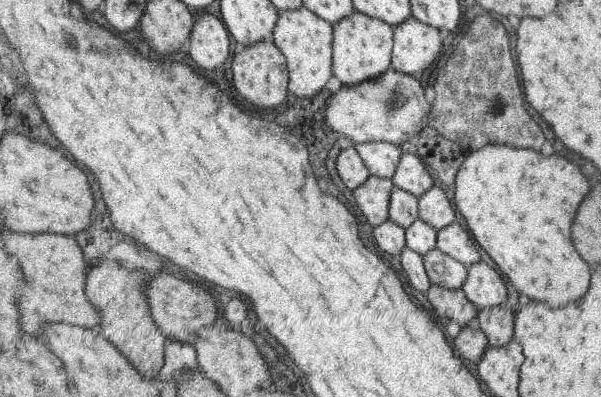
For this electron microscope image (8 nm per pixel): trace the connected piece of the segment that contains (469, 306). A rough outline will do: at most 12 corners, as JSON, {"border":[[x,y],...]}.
{"border":[[431,283],[427,300],[437,317],[448,315],[467,326],[479,306],[462,288]]}

